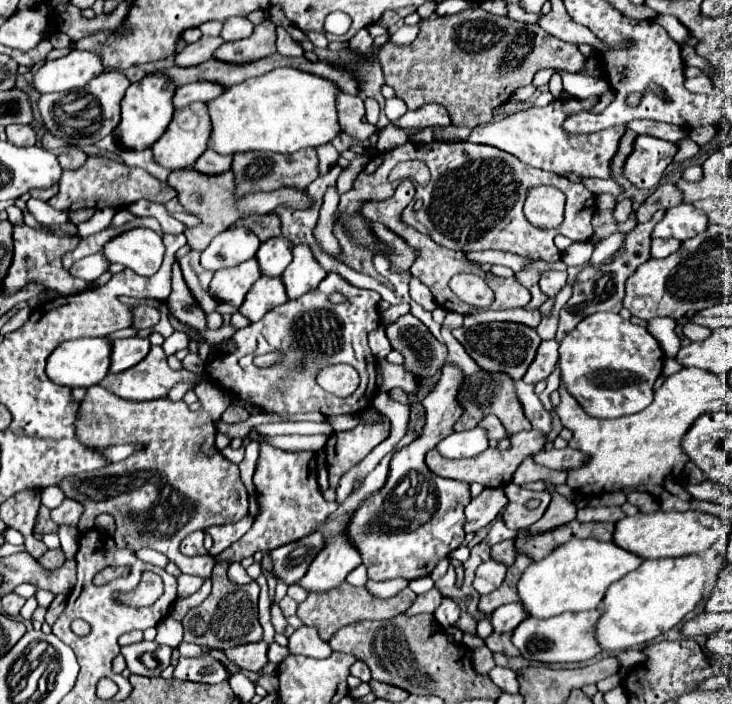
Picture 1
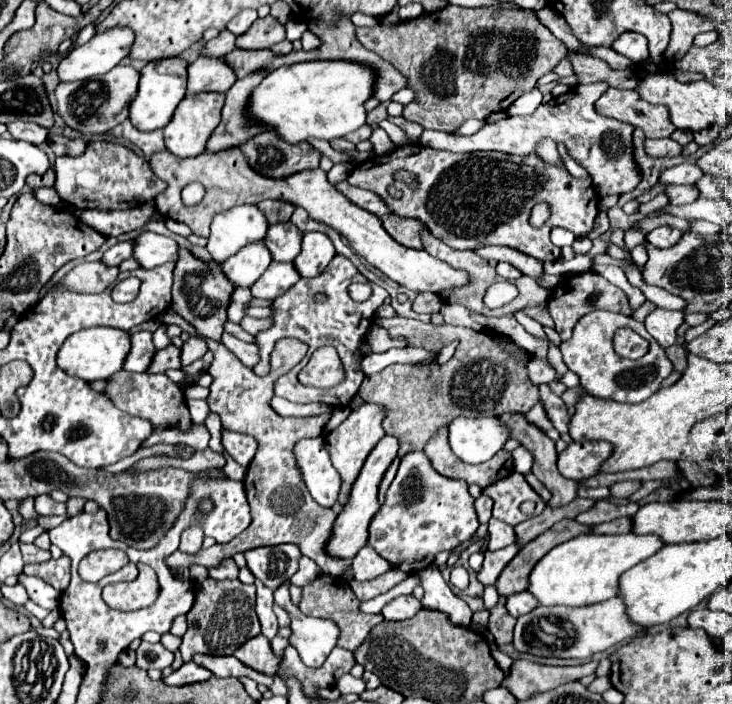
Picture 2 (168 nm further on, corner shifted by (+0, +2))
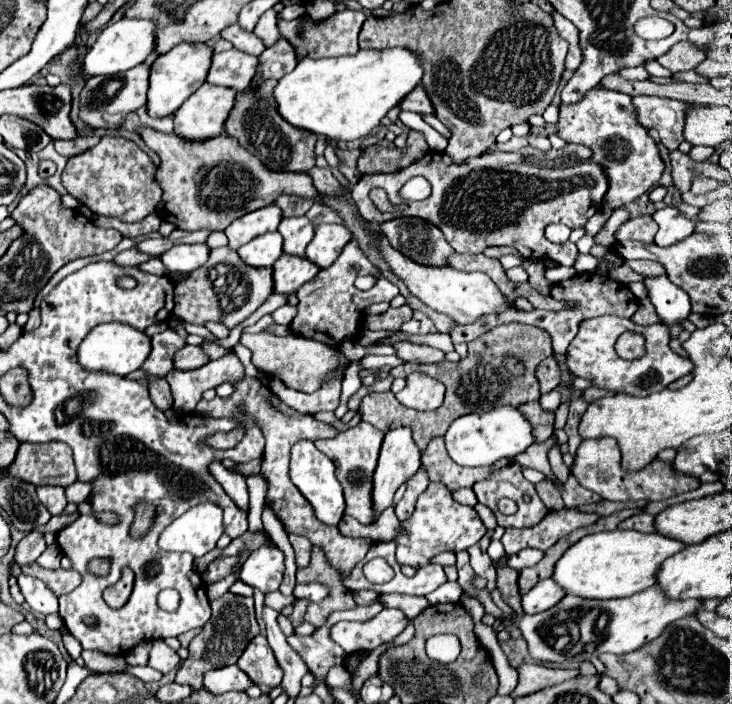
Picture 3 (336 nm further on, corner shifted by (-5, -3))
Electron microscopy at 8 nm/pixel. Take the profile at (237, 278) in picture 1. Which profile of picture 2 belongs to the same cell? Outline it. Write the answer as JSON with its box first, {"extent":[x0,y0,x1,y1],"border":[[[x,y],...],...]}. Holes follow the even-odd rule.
{"extent":[223,241,271,287],"border":[[[263,241],[241,247],[223,263],[223,271],[237,287],[251,287],[271,263],[271,253]]]}

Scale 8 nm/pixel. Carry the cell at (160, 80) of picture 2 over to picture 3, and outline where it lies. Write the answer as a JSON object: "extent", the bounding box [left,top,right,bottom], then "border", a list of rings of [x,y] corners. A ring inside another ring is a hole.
{"extent":[148,44,212,118],"border":[[[180,44],[172,48],[168,54],[162,54],[154,60],[150,68],[150,88],[148,88],[148,114],[152,118],[172,116],[188,96],[192,96],[206,80],[206,72],[210,66],[212,50],[206,44]]]}

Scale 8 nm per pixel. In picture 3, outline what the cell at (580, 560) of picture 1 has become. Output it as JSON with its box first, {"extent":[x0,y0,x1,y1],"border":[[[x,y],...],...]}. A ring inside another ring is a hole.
{"extent":[552,530,686,600],"border":[[[634,530],[598,532],[584,536],[564,552],[564,556],[556,562],[552,580],[564,590],[564,594],[576,594],[580,598],[592,600],[626,598],[654,586],[654,574],[660,568],[660,564],[668,556],[684,548],[686,546],[682,542],[660,536],[656,532],[652,534],[638,534]]]}

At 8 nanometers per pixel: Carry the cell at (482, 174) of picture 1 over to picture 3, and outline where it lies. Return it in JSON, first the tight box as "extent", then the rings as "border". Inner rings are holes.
{"extent":[352,144,608,266],"border":[[[566,144],[562,150],[548,150],[548,152],[540,152],[534,150],[530,146],[526,146],[520,152],[492,152],[492,154],[482,154],[476,158],[468,158],[462,164],[452,162],[452,158],[448,158],[448,154],[442,152],[426,152],[420,160],[412,162],[412,166],[406,166],[404,170],[396,170],[396,172],[388,172],[388,174],[370,174],[370,176],[362,176],[360,182],[356,186],[352,186],[352,198],[358,206],[358,212],[364,220],[368,220],[370,224],[382,224],[386,220],[392,220],[396,216],[414,216],[414,218],[422,218],[426,222],[432,222],[436,228],[440,228],[446,236],[446,242],[456,250],[456,252],[470,252],[470,254],[478,254],[484,252],[490,246],[512,246],[516,248],[524,258],[532,258],[532,260],[552,260],[558,262],[562,266],[572,266],[574,258],[578,256],[578,250],[574,244],[552,244],[546,236],[544,230],[548,224],[552,222],[562,222],[568,224],[570,228],[584,228],[586,222],[602,208],[602,198],[604,192],[608,190],[608,180],[604,176],[604,170],[590,162],[592,152],[586,146],[580,144]],[[556,158],[570,158],[572,164],[570,166],[562,166],[562,168],[544,168],[538,162],[548,162],[548,160],[556,160]],[[412,176],[426,176],[432,184],[432,194],[422,200],[422,202],[408,202],[408,210],[402,210],[398,214],[388,214],[388,212],[380,212],[374,202],[368,202],[368,194],[372,188],[384,188],[388,192],[390,202],[394,200],[394,192],[398,192],[402,188],[404,182],[408,182],[408,178]]]}

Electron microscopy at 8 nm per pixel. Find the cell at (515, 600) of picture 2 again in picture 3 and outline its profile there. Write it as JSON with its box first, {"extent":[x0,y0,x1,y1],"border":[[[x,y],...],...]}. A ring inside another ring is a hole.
{"extent":[522,578,564,614],"border":[[[548,578],[522,596],[522,608],[524,608],[524,614],[538,614],[556,606],[562,598],[564,598],[564,592],[554,584],[552,578]]]}

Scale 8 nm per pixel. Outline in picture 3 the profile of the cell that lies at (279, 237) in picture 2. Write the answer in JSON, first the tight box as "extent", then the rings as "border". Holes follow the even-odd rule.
{"extent":[278,216,314,256],"border":[[[306,216],[284,218],[278,226],[278,232],[284,238],[284,252],[292,256],[304,256],[306,246],[314,236],[314,226]]]}

